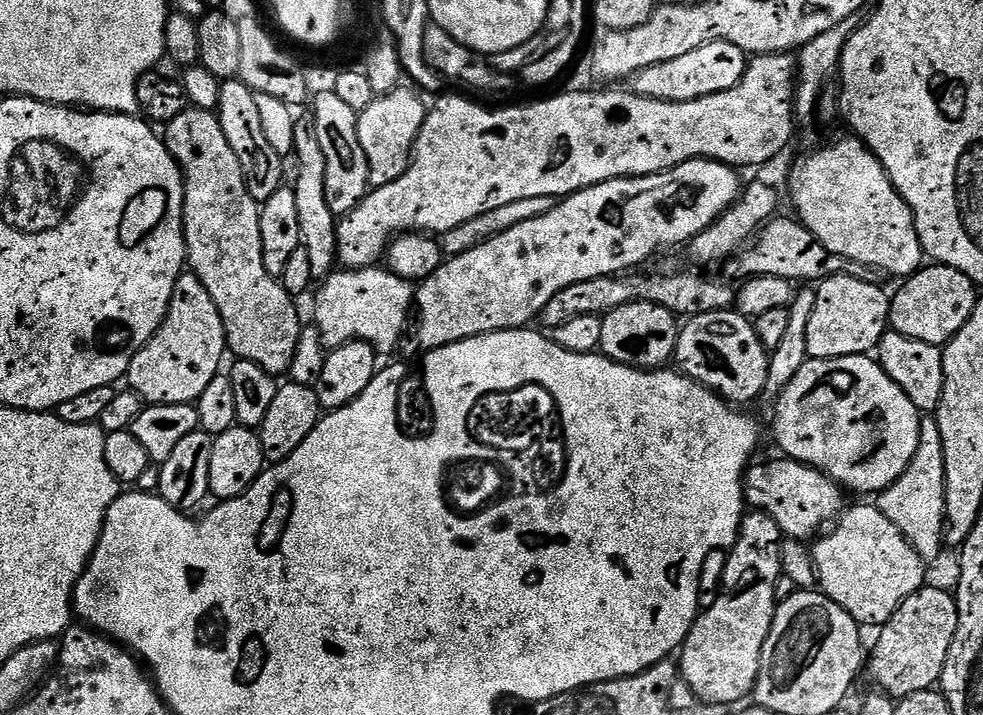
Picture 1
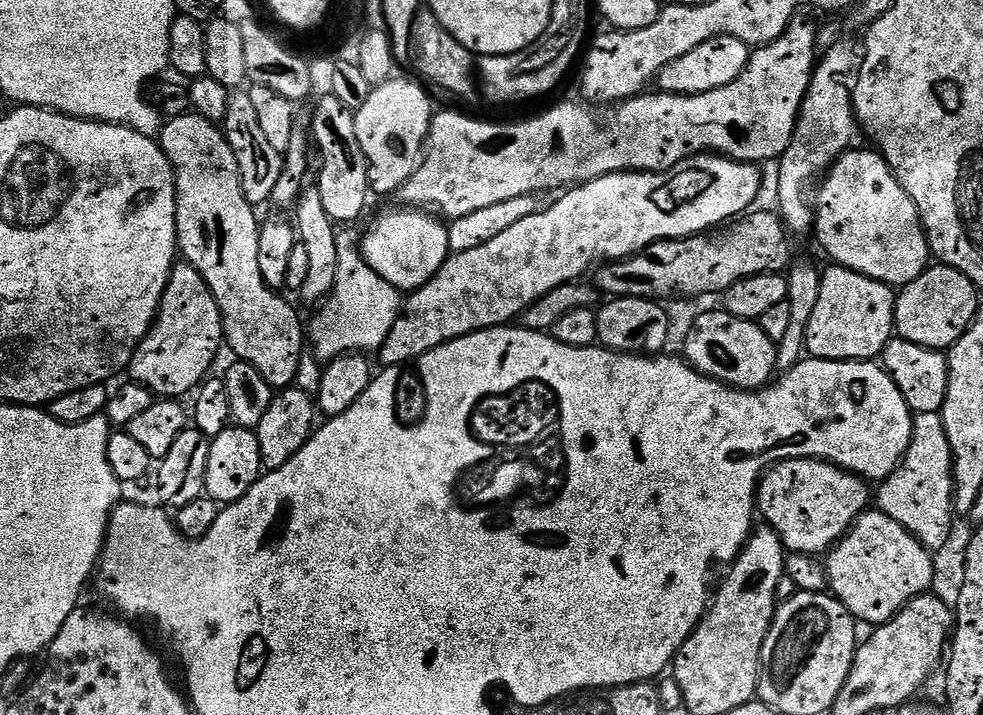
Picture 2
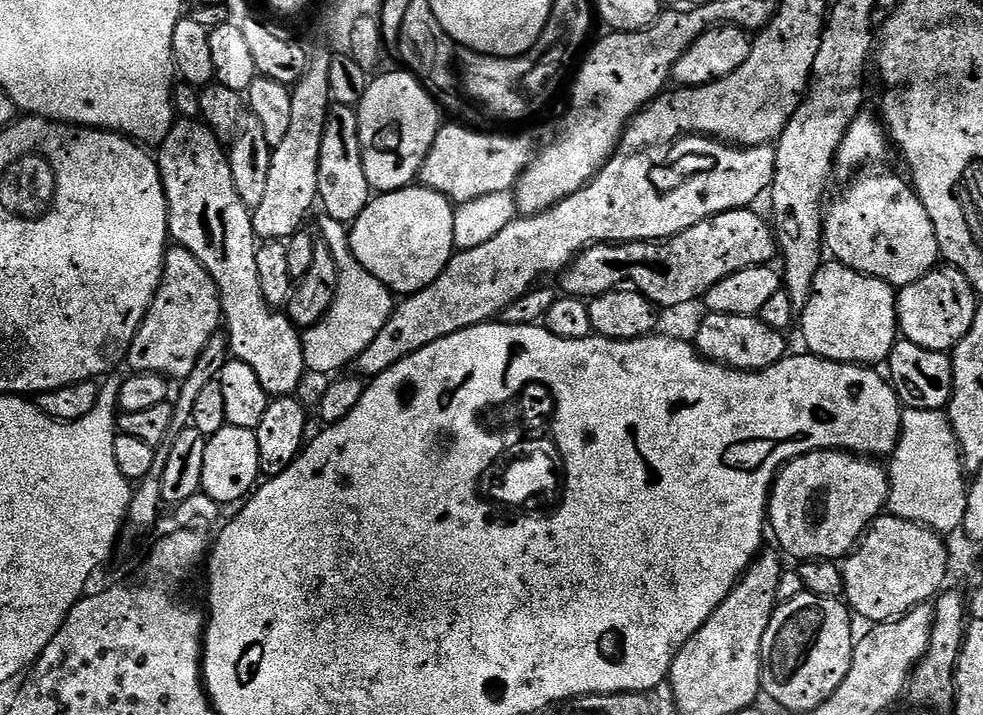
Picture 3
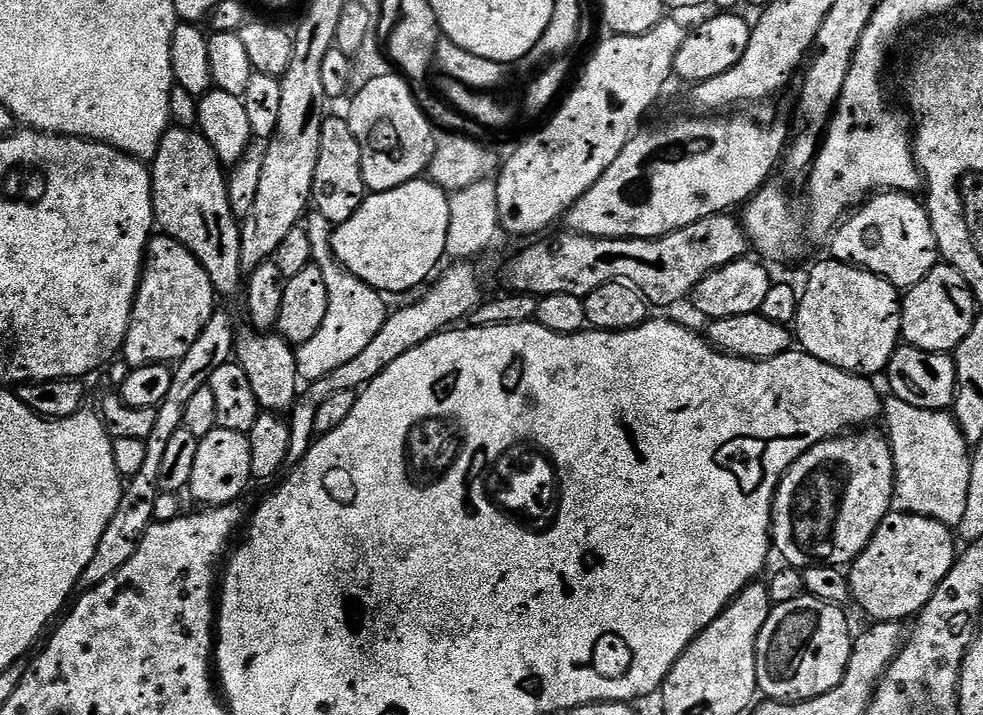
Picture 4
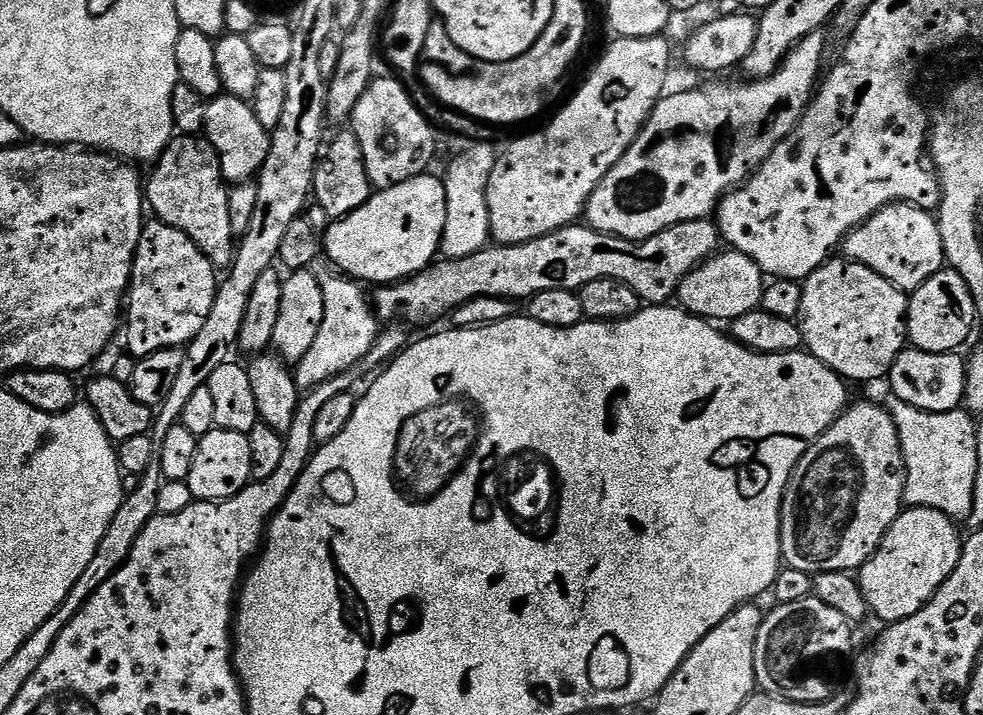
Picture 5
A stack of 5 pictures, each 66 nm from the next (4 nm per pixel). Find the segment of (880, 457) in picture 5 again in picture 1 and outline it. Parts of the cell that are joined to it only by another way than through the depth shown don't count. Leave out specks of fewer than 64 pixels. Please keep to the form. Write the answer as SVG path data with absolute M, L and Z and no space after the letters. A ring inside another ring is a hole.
M780 458L772 465L753 463L746 473L747 503L753 509L770 514L789 540L811 541L823 524L831 525L845 511L844 496L845 489L832 477L799 460Z

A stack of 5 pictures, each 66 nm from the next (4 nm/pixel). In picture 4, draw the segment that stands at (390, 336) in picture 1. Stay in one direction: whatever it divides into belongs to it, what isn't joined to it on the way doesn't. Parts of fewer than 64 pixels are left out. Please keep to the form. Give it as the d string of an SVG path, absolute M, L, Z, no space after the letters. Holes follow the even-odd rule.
M312 210L307 213L306 227L312 243L314 263L322 270L322 275L329 290L329 309L322 321L321 329L306 344L296 348L296 361L301 381L311 382L338 370L350 358L362 354L370 342L374 342L374 334L382 330L389 309L384 308L385 297L366 282L362 282L354 274L350 274L332 252L332 234L334 226L322 214Z

